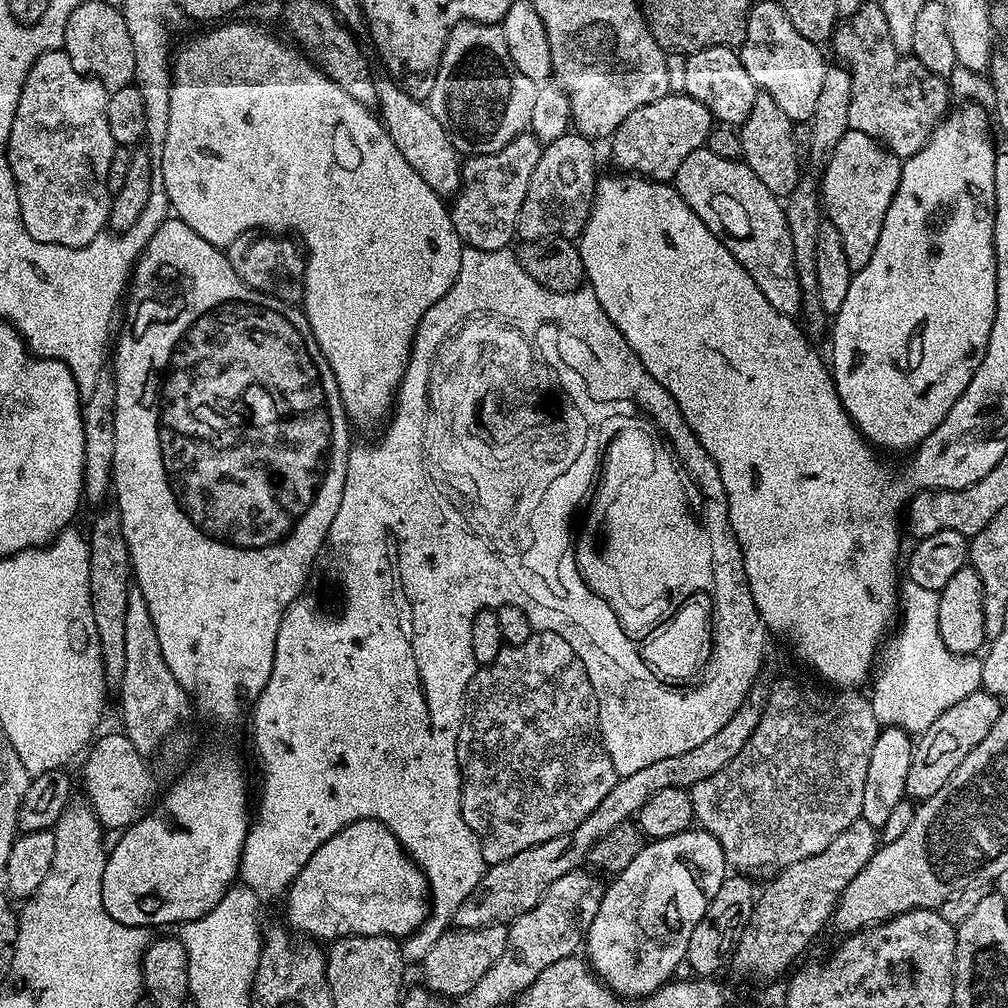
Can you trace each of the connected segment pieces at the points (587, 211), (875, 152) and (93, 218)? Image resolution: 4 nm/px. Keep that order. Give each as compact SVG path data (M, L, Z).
M569 130L562 134L562 138L554 138L554 142L541 147L538 166L534 166L530 186L526 190L526 202L522 202L522 210L518 214L516 235L521 241L539 242L554 238L575 241L584 231L592 213L598 179L596 152L592 144L589 137Z
M851 130L844 135L842 142L838 142L828 163L823 165L822 208L827 223L833 224L838 234L842 234L842 250L853 274L870 262L874 246L878 246L878 234L882 234L886 210L890 210L890 202L898 190L901 167L901 157L889 152L874 138Z
M57 50L42 54L26 74L14 126L8 139L8 165L16 183L20 217L30 234L38 242L57 244L67 248L81 248L105 231L112 209L113 195L107 192L107 171L117 144L106 122L108 92L92 76L74 70L74 62Z

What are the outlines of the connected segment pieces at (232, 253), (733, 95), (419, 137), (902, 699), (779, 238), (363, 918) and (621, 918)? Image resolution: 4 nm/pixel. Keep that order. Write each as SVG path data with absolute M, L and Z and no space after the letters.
M256 230L242 232L227 245L226 255L234 274L238 274L238 278L242 278L246 286L287 304L299 305L303 301L306 256L295 239L281 238L276 234L261 234Z
M710 46L697 52L687 53L684 92L690 98L702 102L702 106L706 106L706 110L710 110L713 121L719 122L724 126L739 126L743 124L750 114L750 110L754 110L754 102L758 95L754 78L750 78L750 74L746 74L746 66L740 60L739 51L736 48L727 48L726 46Z
M384 78L376 86L376 104L378 115L394 146L398 146L402 158L406 158L406 162L410 162L410 166L418 170L422 182L426 182L426 186L430 186L430 190L434 190L442 198L455 197L461 189L462 156L450 142L450 138L446 138L446 130L438 126L438 118L434 118L427 103L406 94L395 80Z
M905 579L898 588L898 624L900 633L892 644L888 653L885 651L884 669L875 677L876 685L870 691L872 709L882 726L900 728L909 734L923 734L954 702L962 702L970 694L974 694L980 687L982 678L983 659L979 655L960 656L950 651L946 642L942 642L942 634L938 634L938 602L940 593L934 590L925 590L918 586L918 582Z
M707 146L694 150L678 166L674 181L676 192L706 222L706 230L742 262L742 270L754 278L766 302L782 314L793 318L802 312L802 294L798 274L794 270L794 242L790 242L790 226L786 222L784 205L750 170L743 159L718 158Z
M370 820L347 824L341 832L322 842L322 846L314 850L310 862L306 862L294 878L286 893L287 900L287 927L316 942L331 942L353 934L403 938L415 932L430 911L428 879L401 848L391 830Z
M703 830L679 832L670 838L653 840L645 843L644 848L615 877L611 885L605 887L604 897L598 906L598 914L594 914L594 922L586 937L586 959L592 971L603 980L617 996L625 998L643 998L657 992L663 984L673 979L679 964L685 963L690 946L690 934L694 934L694 926L702 922L708 909L708 902L718 894L726 875L724 851L714 838Z

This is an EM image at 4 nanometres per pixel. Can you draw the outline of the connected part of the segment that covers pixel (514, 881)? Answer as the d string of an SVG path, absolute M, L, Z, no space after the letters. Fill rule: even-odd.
M761 688L759 692L749 692L734 718L730 718L730 722L726 722L726 726L722 726L718 734L706 738L702 746L694 746L694 750L686 754L673 754L671 758L664 756L659 762L645 766L634 774L619 777L610 794L606 794L606 798L602 798L602 802L598 802L598 806L594 806L594 810L590 810L590 814L582 818L582 822L570 834L570 840L568 836L559 836L541 844L530 844L513 851L516 853L509 860L500 860L493 868L491 865L478 882L478 886L470 890L470 898L466 898L462 906L458 906L452 924L456 928L488 928L492 924L511 924L519 916L526 914L526 910L538 906L544 891L554 882L558 882L562 874L577 871L585 863L594 842L610 834L614 826L629 823L630 818L639 813L641 806L650 798L654 798L654 794L658 794L658 790L691 790L698 782L702 782L702 778L718 774L718 770L727 766L741 752L742 746L746 746L750 734L754 734L764 712L765 701L760 699L763 690L764 688ZM571 840L572 844L568 844Z

